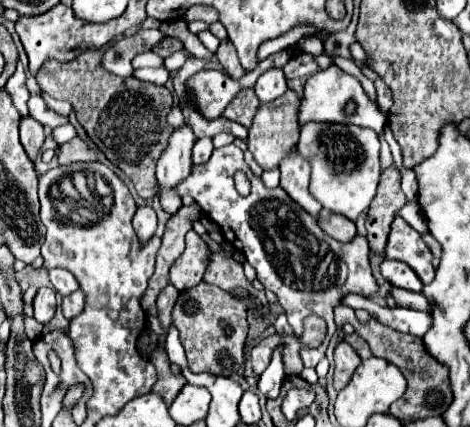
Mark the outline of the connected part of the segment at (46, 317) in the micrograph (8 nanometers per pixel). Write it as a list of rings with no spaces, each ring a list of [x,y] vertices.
[[[40,287],[32,307],[34,307],[34,319],[38,323],[48,323],[56,311],[56,291],[52,287]]]

